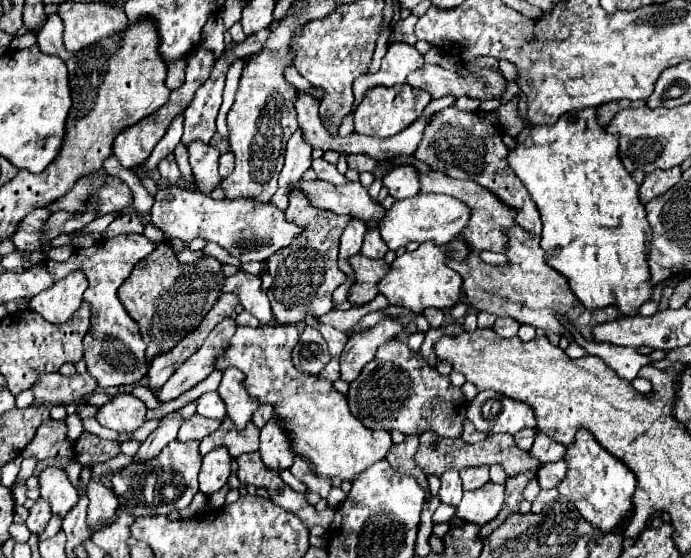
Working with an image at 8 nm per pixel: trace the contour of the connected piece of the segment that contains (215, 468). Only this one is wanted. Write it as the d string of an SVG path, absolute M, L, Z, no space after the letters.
M217 447L203 457L203 467L199 473L199 491L211 495L219 491L231 475L231 455L225 447Z

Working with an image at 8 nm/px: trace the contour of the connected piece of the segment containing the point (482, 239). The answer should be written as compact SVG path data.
M427 173L427 175L419 175L421 179L421 193L445 193L445 195L453 195L461 201L465 201L473 213L471 219L467 223L467 227L463 229L463 237L473 245L473 253L479 257L483 251L493 251L493 253L507 253L507 229L515 227L515 209L507 209L507 205L503 205L499 201L499 197L495 197L489 189L483 189L481 185L475 185L475 181L461 181L461 179L453 179L447 177L445 173Z

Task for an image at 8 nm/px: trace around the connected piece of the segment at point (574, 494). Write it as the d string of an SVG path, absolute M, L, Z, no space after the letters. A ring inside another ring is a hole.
M581 429L577 433L575 443L567 449L565 463L569 467L569 473L567 473L565 481L559 485L559 491L597 529L611 531L611 529L615 529L615 525L619 525L619 521L623 521L623 517L633 515L631 499L633 499L635 487L637 487L637 479L635 479L633 471L627 469L627 465L623 461L619 461L617 457L607 453L589 431Z

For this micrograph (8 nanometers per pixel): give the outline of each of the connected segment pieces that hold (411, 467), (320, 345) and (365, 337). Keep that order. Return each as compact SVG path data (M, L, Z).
M409 435L405 443L391 447L391 451L387 453L387 461L389 461L389 465L391 465L397 473L415 477L415 479L419 481L419 485L421 485L423 491L427 493L427 497L425 497L425 503L427 503L427 501L431 499L431 493L429 493L427 475L415 465L415 451L417 451L417 449L419 449L419 437L417 437L417 435Z
M305 329L299 343L293 349L293 365L309 375L317 375L327 363L331 355L327 351L327 343L323 341L317 329Z
M385 317L375 327L363 331L363 333L351 335L339 357L341 379L351 383L361 373L361 369L371 361L371 357L375 357L377 347L391 339L397 339L403 333L403 329L405 329L405 325L399 319Z

